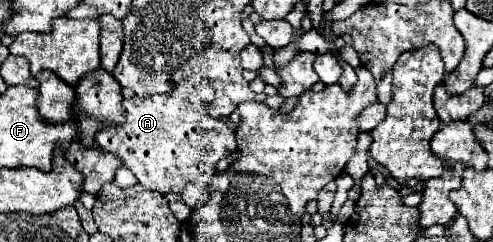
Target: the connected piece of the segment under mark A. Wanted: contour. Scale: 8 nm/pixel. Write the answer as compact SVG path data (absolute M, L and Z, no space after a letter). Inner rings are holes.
M189 77L187 81L183 81L175 91L171 91L171 93L167 93L167 95L151 95L151 97L131 97L131 99L123 99L123 107L125 107L125 123L123 125L101 125L99 127L99 133L95 135L95 141L97 141L97 145L103 149L103 151L111 151L111 153L115 153L121 161L123 161L123 165L127 165L133 173L135 173L135 177L137 177L137 181L143 185L143 187L147 187L147 189L151 189L151 191L159 191L159 193L181 193L183 189L185 189L185 185L187 183L197 183L197 185L209 185L209 181L213 179L213 175L215 175L215 167L217 167L217 163L225 157L225 155L229 155L229 153L233 153L235 149L237 149L237 143L235 143L235 131L233 129L229 129L226 123L234 123L230 117L222 117L221 119L215 119L215 120L221 120L224 123L221 123L221 121L213 121L213 123L207 123L205 127L203 127L203 123L201 123L201 133L199 133L199 111L202 111L201 113L205 113L202 115L211 117L207 112L207 105L211 103L211 101L203 101L203 102L195 102L193 101L193 87L197 87L197 85L201 85L201 87L205 87L205 79L203 77Z

